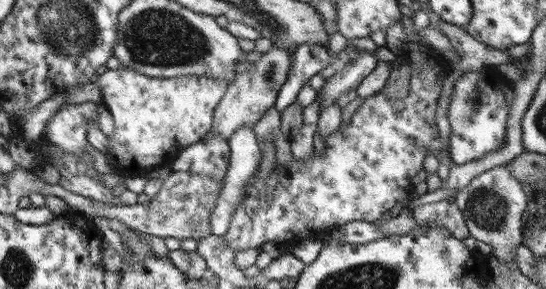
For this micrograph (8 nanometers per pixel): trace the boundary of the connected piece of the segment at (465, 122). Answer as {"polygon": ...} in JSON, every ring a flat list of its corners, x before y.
{"polygon":[[492,66,482,67,479,70,471,70,460,75,453,85,453,91,449,99,448,121,451,128,449,135,450,160,455,164,465,164,481,158,484,154,495,152,503,142,506,131,506,119,514,97,511,82]]}

